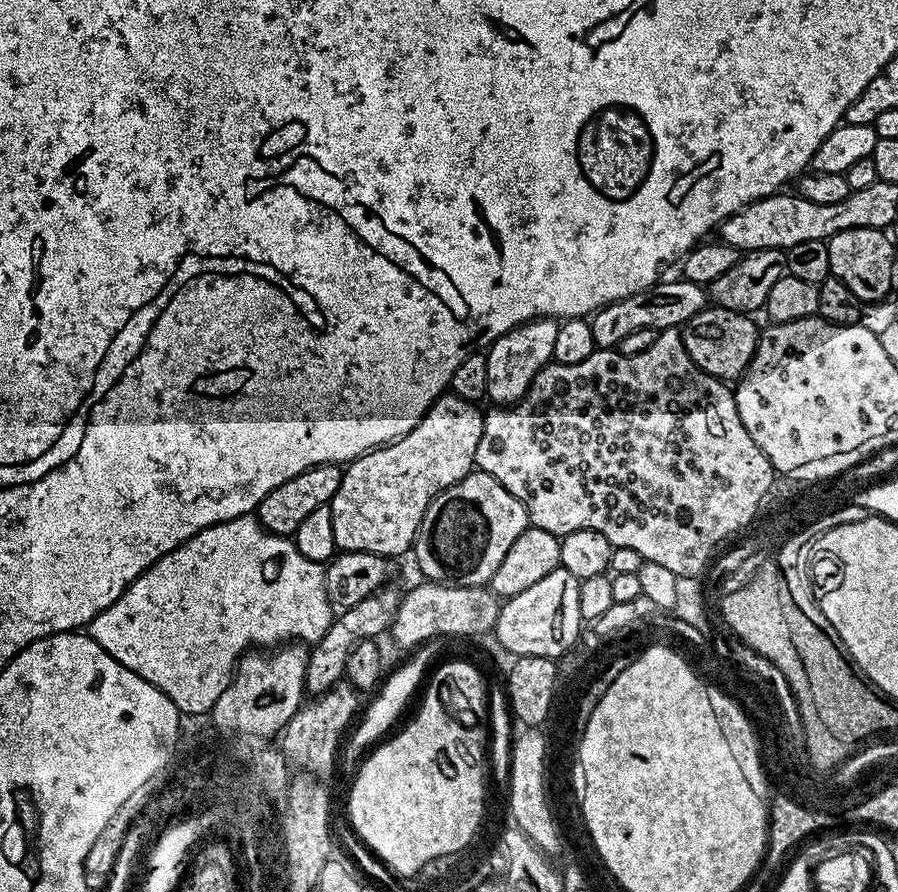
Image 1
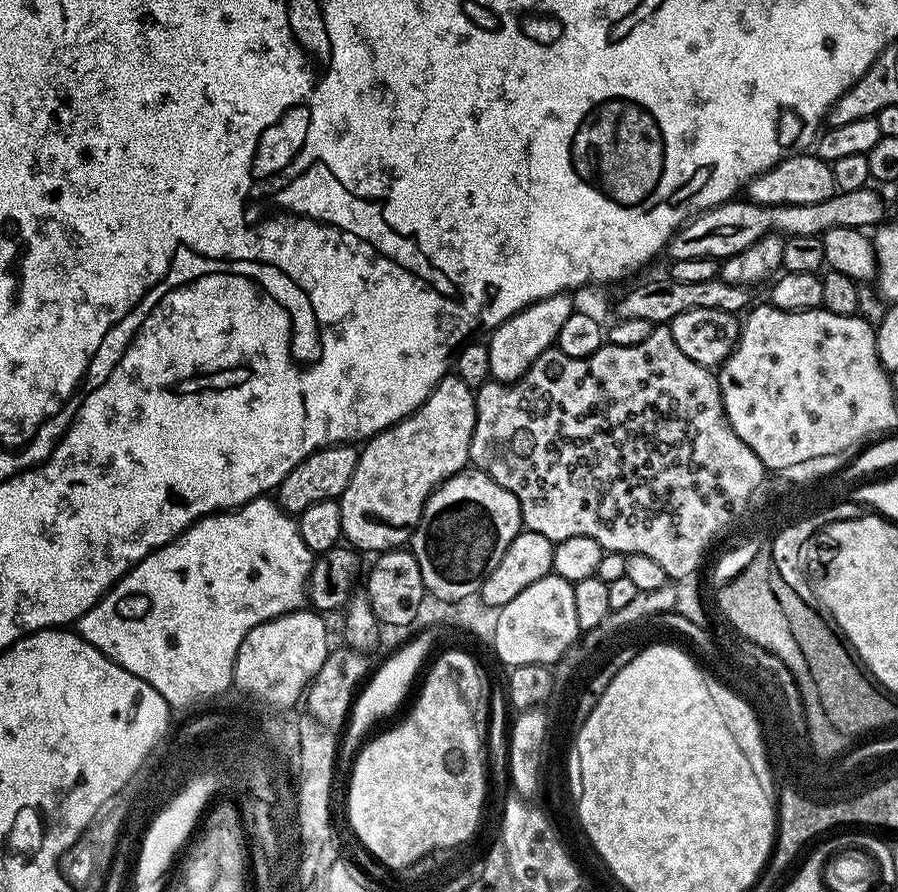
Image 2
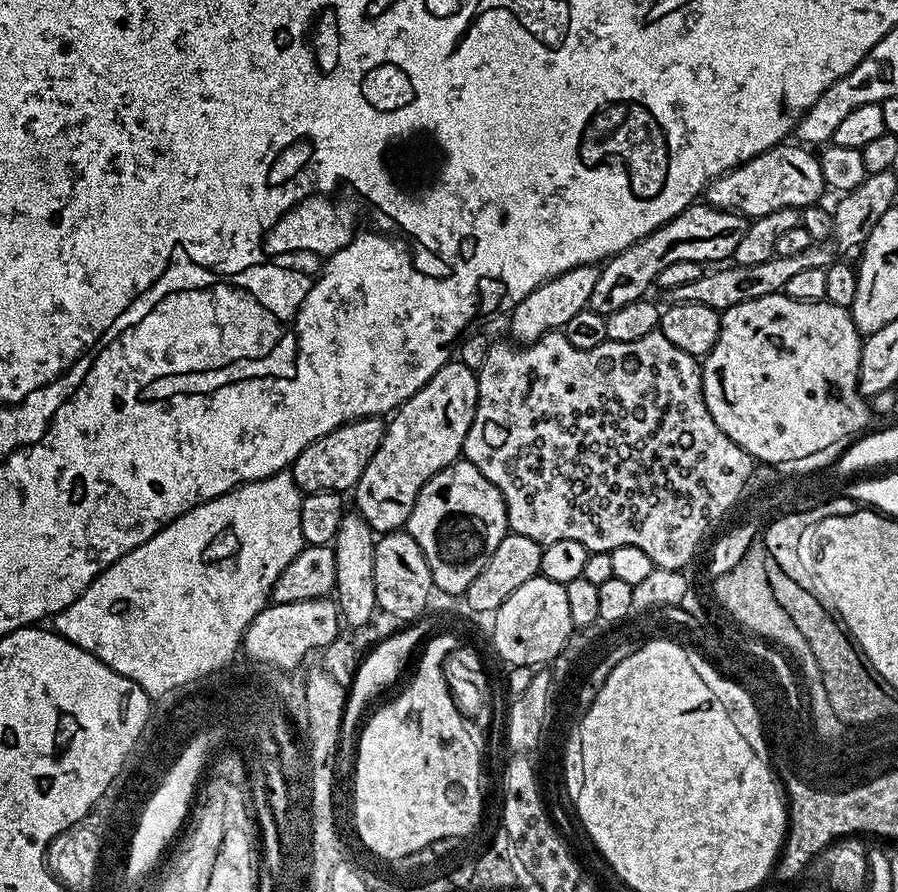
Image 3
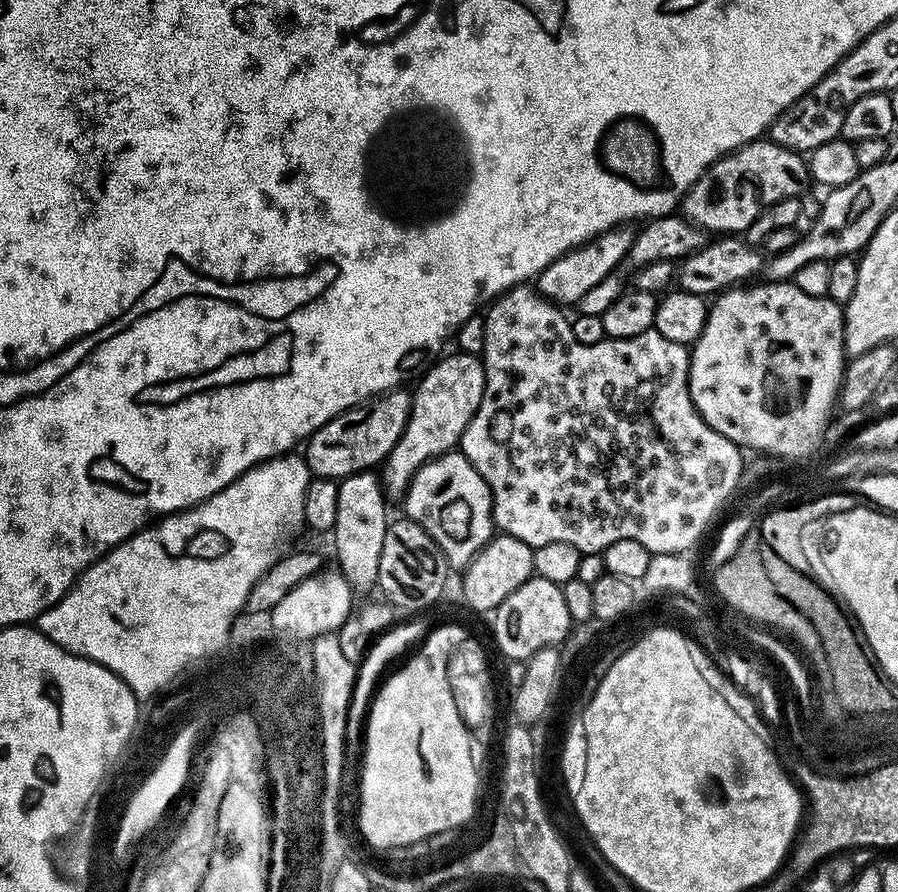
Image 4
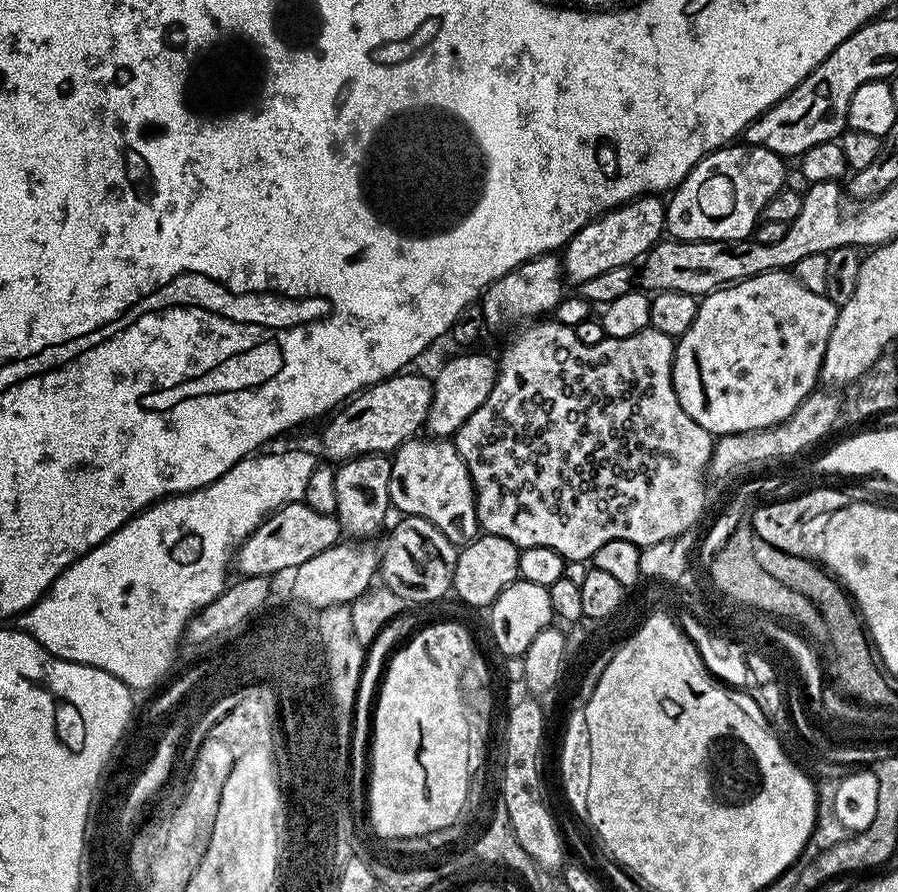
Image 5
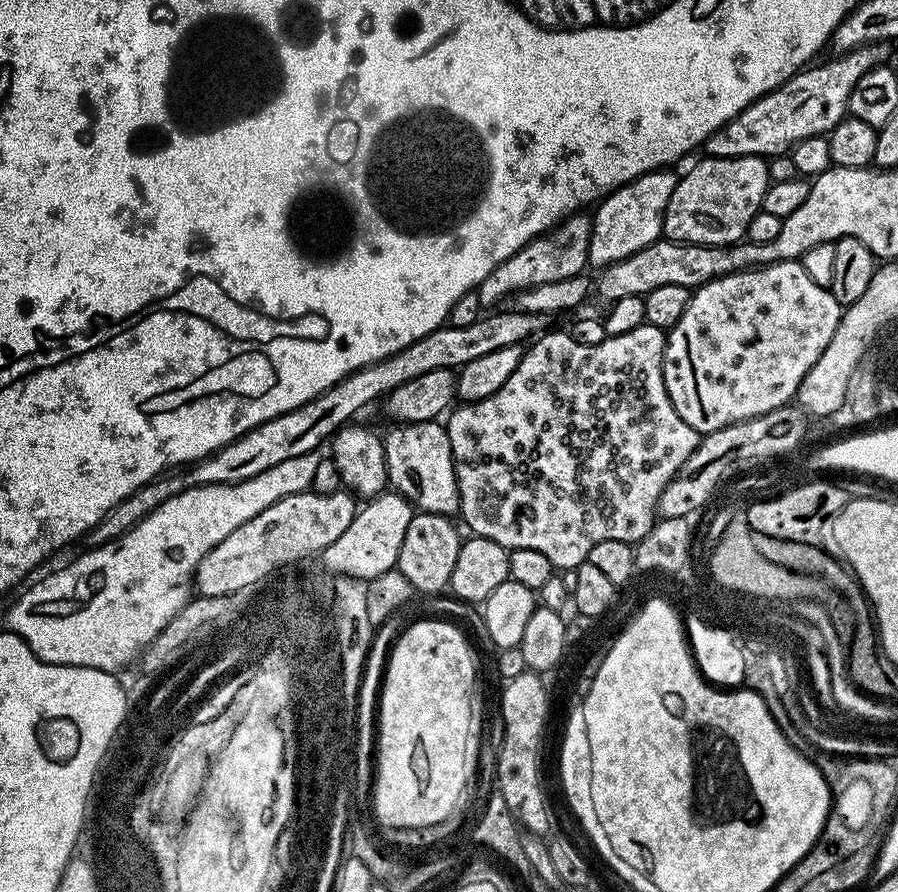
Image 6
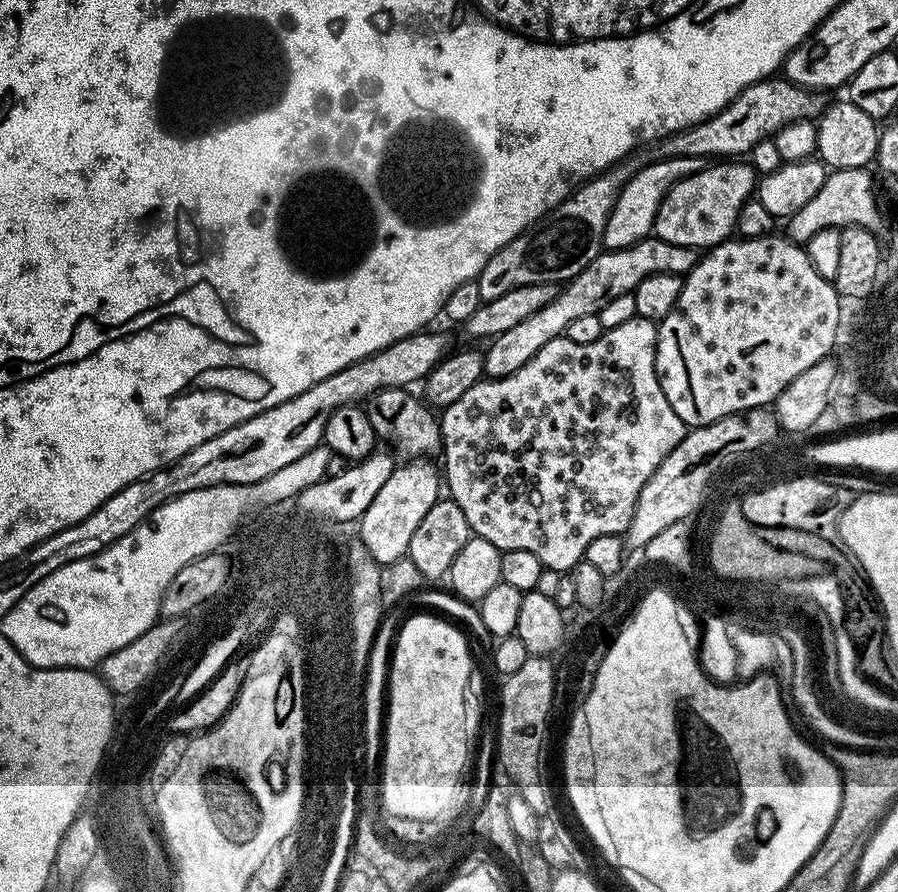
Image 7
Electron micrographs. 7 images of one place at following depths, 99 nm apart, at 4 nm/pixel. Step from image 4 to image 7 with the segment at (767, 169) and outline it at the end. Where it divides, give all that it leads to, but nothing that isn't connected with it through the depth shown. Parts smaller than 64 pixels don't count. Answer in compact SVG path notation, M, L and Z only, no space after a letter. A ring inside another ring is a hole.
M712 162L674 185L664 195L656 215L654 234L674 246L697 250L713 248L736 232L738 210L753 195L758 173L748 162Z

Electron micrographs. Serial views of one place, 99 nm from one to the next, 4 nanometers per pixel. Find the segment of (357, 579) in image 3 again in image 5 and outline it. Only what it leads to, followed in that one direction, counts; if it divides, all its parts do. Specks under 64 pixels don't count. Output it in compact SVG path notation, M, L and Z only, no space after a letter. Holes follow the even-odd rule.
M387 455L357 456L343 461L335 476L335 490L337 491L335 516L341 531L351 539L366 540L384 524L384 519L390 513L390 470L392 461Z

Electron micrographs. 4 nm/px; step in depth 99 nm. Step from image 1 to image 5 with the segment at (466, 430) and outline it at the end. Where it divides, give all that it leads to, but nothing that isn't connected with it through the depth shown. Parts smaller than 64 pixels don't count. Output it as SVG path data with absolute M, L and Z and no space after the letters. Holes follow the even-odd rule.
M464 350L461 356L452 356L440 368L440 373L432 380L432 401L428 411L426 432L432 438L452 438L464 425L466 418L486 402L496 381L498 364L495 359L483 356L476 350Z

